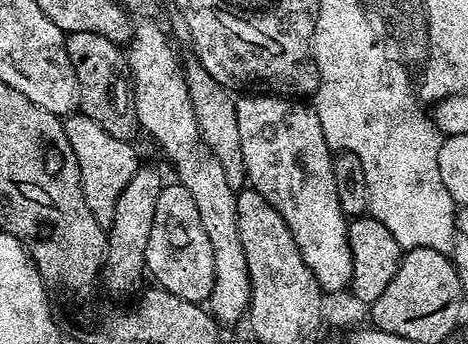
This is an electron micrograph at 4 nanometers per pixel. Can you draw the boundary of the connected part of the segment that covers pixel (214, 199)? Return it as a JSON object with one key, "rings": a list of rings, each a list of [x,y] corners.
{"rings":[[[143,22],[134,27],[131,41],[126,47],[127,66],[131,69],[131,84],[135,91],[135,111],[142,133],[152,134],[155,142],[167,153],[171,166],[175,169],[178,185],[184,186],[193,196],[193,204],[197,204],[197,216],[201,216],[201,228],[205,228],[205,236],[209,236],[209,244],[213,248],[213,292],[209,299],[209,309],[216,322],[224,327],[234,322],[244,321],[251,304],[251,281],[249,280],[249,264],[245,260],[245,248],[241,248],[241,232],[237,232],[237,200],[236,191],[229,184],[225,168],[213,156],[211,149],[199,135],[197,116],[193,112],[193,104],[187,87],[187,75],[184,67],[167,40],[162,28],[155,22]]]}

